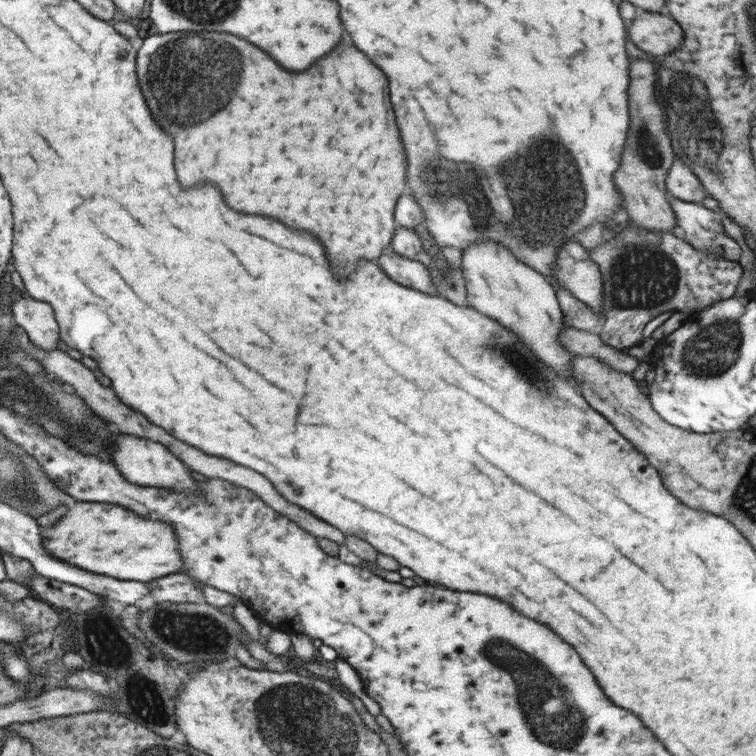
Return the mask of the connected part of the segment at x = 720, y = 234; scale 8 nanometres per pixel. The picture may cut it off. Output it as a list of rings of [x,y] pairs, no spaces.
[[[668,194],[668,202],[684,230],[684,240],[701,251],[718,255],[721,259],[739,262],[742,249],[736,240],[726,235],[722,217],[701,203],[686,202]]]

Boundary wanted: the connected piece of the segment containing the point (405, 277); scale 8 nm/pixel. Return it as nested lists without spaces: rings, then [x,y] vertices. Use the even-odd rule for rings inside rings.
[[[388,247],[378,258],[381,269],[398,284],[429,295],[440,295],[432,284],[429,270],[419,261],[396,254]]]

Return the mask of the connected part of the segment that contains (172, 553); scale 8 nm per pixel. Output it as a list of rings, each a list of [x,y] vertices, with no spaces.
[[[77,501],[52,528],[41,528],[42,545],[52,557],[92,574],[148,583],[183,572],[174,527],[140,517],[120,504]]]

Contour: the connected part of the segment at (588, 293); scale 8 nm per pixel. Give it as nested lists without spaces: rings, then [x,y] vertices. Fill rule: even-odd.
[[[568,239],[557,252],[553,275],[561,286],[577,300],[601,313],[602,275],[597,264],[589,259],[589,251],[577,241]]]

